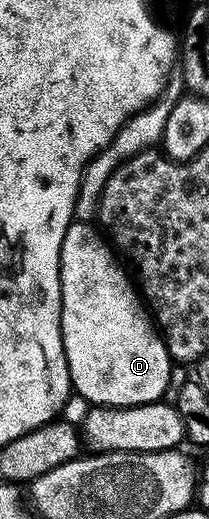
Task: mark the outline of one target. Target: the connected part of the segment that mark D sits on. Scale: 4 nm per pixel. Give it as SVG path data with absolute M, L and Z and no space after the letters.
M88 222L71 224L60 251L60 325L75 395L105 408L157 403L172 380L174 361L125 265L91 227Z

